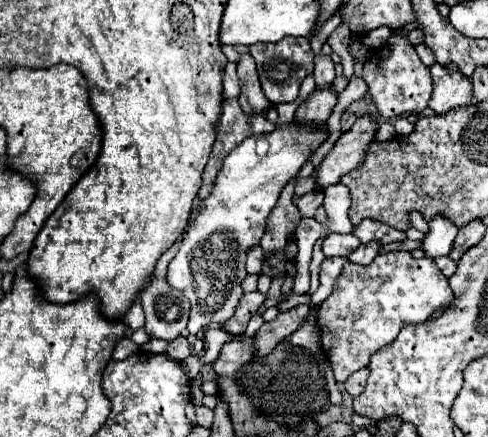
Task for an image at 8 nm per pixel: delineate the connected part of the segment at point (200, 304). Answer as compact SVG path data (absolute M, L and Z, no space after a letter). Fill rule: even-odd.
M290 121L286 125L278 125L272 133L251 135L224 159L222 169L214 179L214 189L210 197L200 203L198 217L182 237L180 249L170 261L166 275L168 283L174 289L180 289L192 305L188 321L190 335L196 335L206 323L224 323L234 315L238 301L244 295L242 281L246 277L248 249L260 243L266 219L286 183L298 177L304 163L328 139L328 135L328 125L304 125ZM194 257L198 261L198 281L192 271Z

